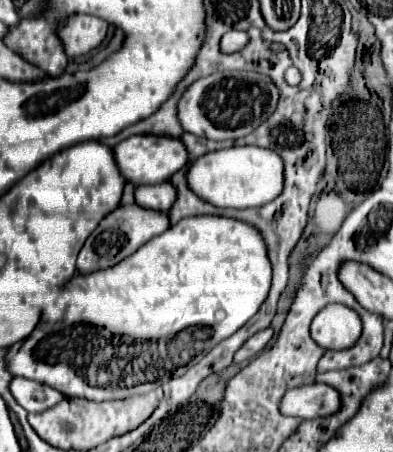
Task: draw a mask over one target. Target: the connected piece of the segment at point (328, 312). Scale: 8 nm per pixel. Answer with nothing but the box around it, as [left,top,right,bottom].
[310,304,360,350]

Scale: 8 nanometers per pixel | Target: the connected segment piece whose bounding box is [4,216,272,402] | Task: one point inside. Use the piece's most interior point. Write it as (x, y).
(186, 290)

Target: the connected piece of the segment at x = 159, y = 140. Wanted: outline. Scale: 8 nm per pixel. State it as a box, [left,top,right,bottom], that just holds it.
[112,136,188,186]

